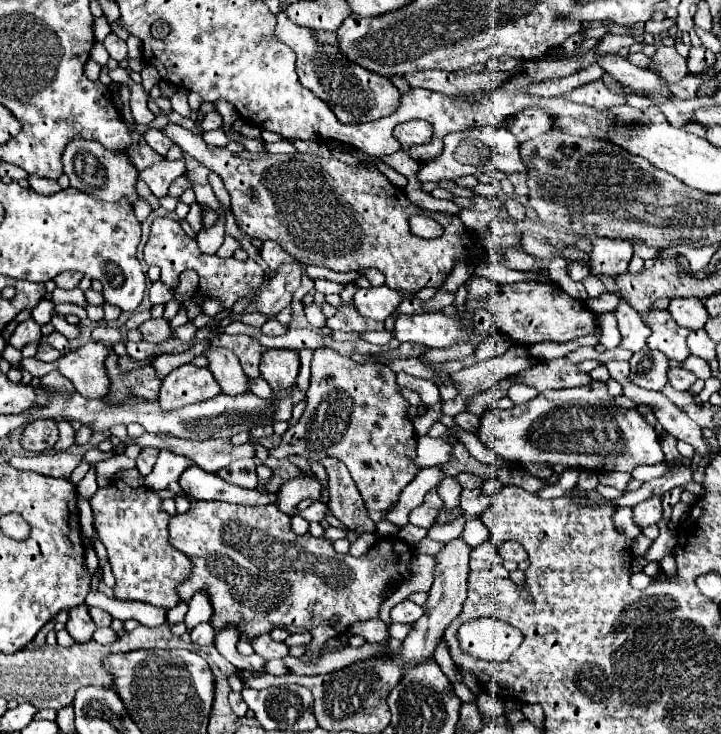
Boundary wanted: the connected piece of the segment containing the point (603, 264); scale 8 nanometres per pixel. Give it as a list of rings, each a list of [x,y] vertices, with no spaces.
[[[594,237],[592,239],[592,267],[590,271],[594,275],[610,275],[616,277],[618,273],[624,273],[628,269],[628,263],[634,255],[632,241],[628,239],[606,239],[606,237]]]

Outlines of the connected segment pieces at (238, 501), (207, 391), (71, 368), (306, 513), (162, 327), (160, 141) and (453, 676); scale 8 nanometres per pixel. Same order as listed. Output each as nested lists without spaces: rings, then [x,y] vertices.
[[[195,464],[182,473],[178,483],[186,495],[200,501],[226,501],[234,505],[252,505],[252,507],[278,503],[276,493],[260,493],[258,489],[246,489],[226,483],[218,475],[206,473]]]
[[[182,365],[164,377],[158,405],[170,411],[170,409],[180,409],[190,403],[212,399],[214,395],[220,395],[220,393],[222,389],[218,387],[218,381],[214,379],[214,375],[210,375],[208,369]]]
[[[86,343],[68,355],[62,355],[58,361],[42,363],[36,359],[22,359],[22,367],[34,377],[44,377],[50,371],[58,371],[72,381],[74,389],[88,399],[102,399],[108,391],[110,379],[106,375],[104,359],[108,349],[104,343]]]
[[[318,501],[312,502],[311,505],[304,510],[296,509],[296,515],[301,516],[309,522],[321,522],[327,514],[331,514],[329,507]]]
[[[160,317],[160,319],[150,319],[146,321],[144,325],[140,325],[140,333],[144,335],[144,341],[150,341],[150,343],[160,343],[164,339],[168,339],[172,335],[172,329],[170,329],[170,321]]]
[[[156,129],[146,131],[144,139],[146,139],[146,143],[148,143],[156,153],[160,153],[160,155],[166,155],[168,149],[174,145],[174,143],[172,143],[164,133],[162,133],[162,131],[156,131]]]
[[[440,639],[440,643],[438,643],[435,650],[434,658],[440,665],[442,671],[448,675],[448,679],[450,679],[452,683],[454,683],[454,681],[462,681],[462,675],[460,675],[458,671],[454,671],[454,665],[452,665],[452,657],[450,657],[448,647],[446,647],[444,639]]]

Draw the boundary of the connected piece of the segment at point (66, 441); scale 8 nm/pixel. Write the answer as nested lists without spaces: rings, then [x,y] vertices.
[[[60,421],[58,427],[60,427],[60,439],[54,445],[54,449],[56,451],[66,451],[74,443],[74,429],[72,429],[72,425],[68,421]]]

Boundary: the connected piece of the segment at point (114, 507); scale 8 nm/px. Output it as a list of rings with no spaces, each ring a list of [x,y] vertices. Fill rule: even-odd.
[[[122,479],[110,483],[108,489],[100,489],[92,499],[94,523],[108,551],[108,561],[116,577],[116,599],[142,601],[156,607],[172,609],[180,603],[176,587],[190,575],[190,559],[176,551],[166,537],[170,515],[160,507],[162,499],[148,487],[128,487]]]

